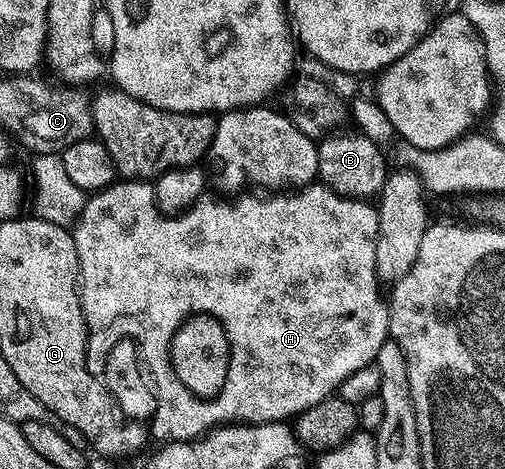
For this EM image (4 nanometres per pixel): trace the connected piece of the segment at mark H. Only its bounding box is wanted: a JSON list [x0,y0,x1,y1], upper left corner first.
[73,181,391,444]

